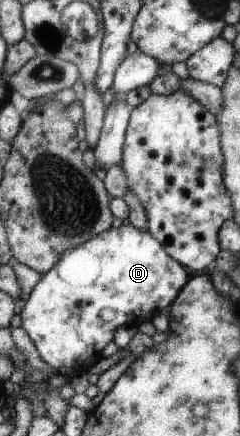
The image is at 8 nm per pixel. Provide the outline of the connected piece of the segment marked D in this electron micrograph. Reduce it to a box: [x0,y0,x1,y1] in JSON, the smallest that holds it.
[18,225,190,376]

